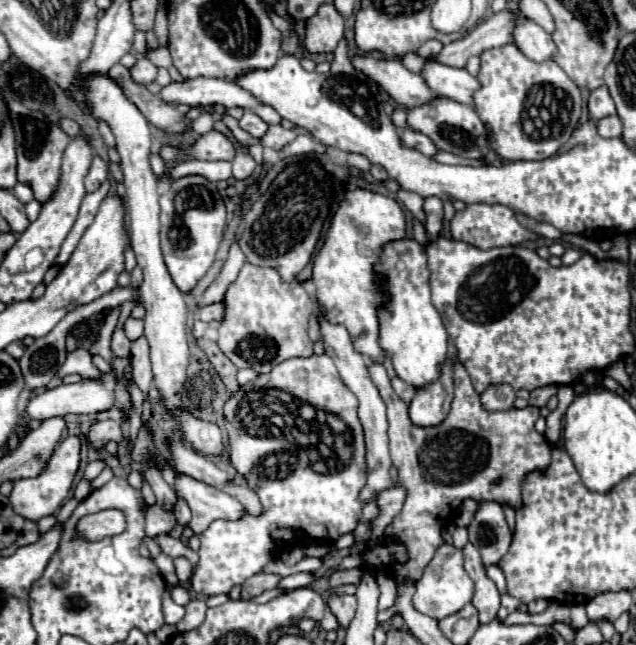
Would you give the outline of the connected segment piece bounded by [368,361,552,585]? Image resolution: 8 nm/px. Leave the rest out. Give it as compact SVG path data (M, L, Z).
M458 361L454 371L454 383L456 393L452 401L452 409L448 417L436 425L436 427L416 427L410 421L408 415L408 403L404 403L396 391L390 385L390 377L386 375L384 365L370 365L368 367L372 381L376 383L386 407L388 407L388 437L390 437L390 457L392 465L398 469L398 477L394 481L396 487L406 489L406 501L402 511L394 517L394 521L386 527L386 541L392 543L392 539L400 541L406 547L408 559L390 563L390 571L394 573L396 585L404 585L406 581L418 581L420 573L428 565L428 561L434 557L436 549L444 543L442 529L446 527L446 521L442 517L452 517L454 505L462 505L464 499L476 499L476 501L498 501L508 503L514 509L520 507L520 479L534 471L542 469L550 461L550 443L534 431L534 423L540 417L538 407L524 407L524 409L506 409L506 411L488 411L480 403L480 395L474 391L470 383L470 375L466 373L464 365Z

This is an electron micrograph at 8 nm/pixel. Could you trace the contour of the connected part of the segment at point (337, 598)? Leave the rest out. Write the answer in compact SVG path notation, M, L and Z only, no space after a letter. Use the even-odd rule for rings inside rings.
M332 593L332 595L328 597L328 607L330 607L330 611L336 615L338 623L340 623L342 627L348 627L348 623L352 621L352 617L354 617L354 613L356 613L356 597Z

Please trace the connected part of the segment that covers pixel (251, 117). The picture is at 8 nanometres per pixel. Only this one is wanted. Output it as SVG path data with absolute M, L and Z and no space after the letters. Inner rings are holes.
M246 111L244 117L240 119L240 127L246 129L248 133L252 133L254 137L264 137L264 133L268 131L268 123L262 121L262 117L258 117L252 111Z

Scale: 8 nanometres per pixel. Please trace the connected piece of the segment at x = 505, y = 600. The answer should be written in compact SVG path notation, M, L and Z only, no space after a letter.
M502 595L502 605L500 605L500 611L498 611L498 615L496 615L496 619L498 621L504 621L512 611L516 611L518 609L518 605L520 605L520 601L516 601L514 597L510 597L510 595Z

